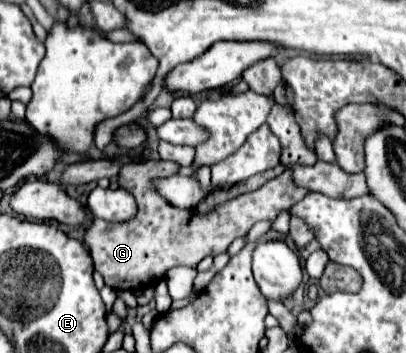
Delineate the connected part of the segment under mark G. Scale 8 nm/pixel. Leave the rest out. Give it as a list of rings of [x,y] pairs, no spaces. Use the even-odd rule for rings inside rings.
[[[146,161],[146,163],[128,163],[122,165],[120,169],[120,179],[118,183],[134,195],[134,199],[138,201],[138,213],[132,221],[126,223],[108,223],[108,221],[92,221],[92,225],[86,227],[84,231],[84,245],[88,247],[92,261],[94,261],[94,269],[104,277],[104,283],[116,291],[122,289],[140,289],[140,287],[148,287],[152,283],[156,283],[158,279],[164,277],[164,273],[176,265],[186,265],[186,267],[196,267],[204,257],[208,255],[218,255],[224,253],[228,249],[228,245],[238,239],[244,237],[254,223],[258,221],[276,221],[276,217],[282,211],[288,211],[296,201],[300,201],[300,197],[304,197],[308,191],[306,189],[296,189],[296,185],[292,185],[290,173],[282,173],[278,177],[274,177],[272,181],[268,181],[266,185],[262,185],[260,189],[252,191],[252,193],[244,193],[220,207],[216,207],[212,213],[208,215],[198,215],[196,211],[182,211],[170,203],[166,203],[158,191],[152,185],[154,177],[170,177],[178,171],[178,165],[172,161]]]

